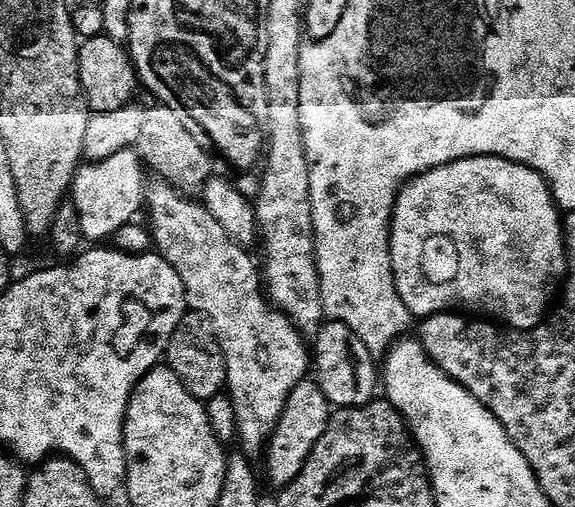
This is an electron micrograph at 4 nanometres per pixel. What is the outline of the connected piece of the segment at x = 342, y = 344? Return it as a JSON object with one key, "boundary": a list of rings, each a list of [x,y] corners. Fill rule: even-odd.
{"boundary":[[[329,319],[320,325],[314,339],[314,379],[322,394],[326,394],[329,404],[336,408],[357,408],[377,399],[377,357],[368,349],[366,342],[350,330],[350,326],[340,320]]]}

